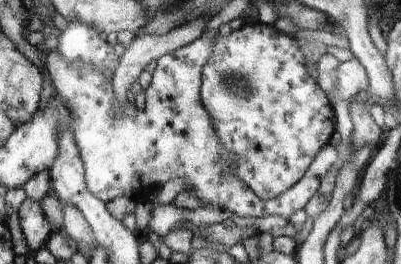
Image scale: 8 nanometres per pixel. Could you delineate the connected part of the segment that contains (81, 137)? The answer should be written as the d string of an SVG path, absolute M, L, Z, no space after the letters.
M203 33L195 41L162 55L145 90L143 109L117 99L113 89L114 71L99 71L85 63L69 65L57 51L47 54L46 70L52 85L75 117L73 133L84 162L85 182L95 197L108 203L127 195L134 197L144 188L157 190L170 180L183 179L187 191L203 202L203 206L227 210L239 218L275 215L288 220L293 211L303 209L315 195L321 179L337 162L334 145L321 149L302 187L285 193L285 197L267 201L257 197L253 189L235 175L235 155L213 151L216 126L201 103L200 91L203 69L214 53L216 37L215 33Z

